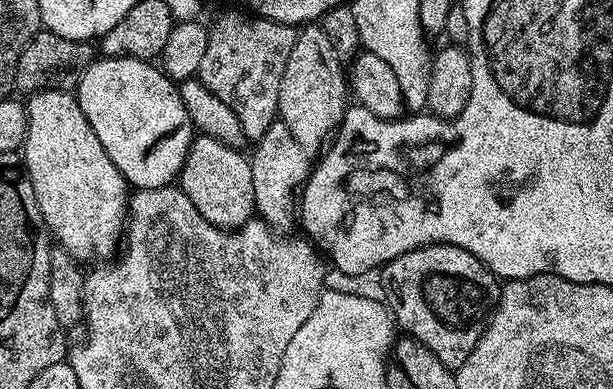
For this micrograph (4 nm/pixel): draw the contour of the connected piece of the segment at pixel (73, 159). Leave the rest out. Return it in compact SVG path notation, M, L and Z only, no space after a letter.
M41 89L29 97L32 98L27 98L26 101L28 129L24 133L22 164L34 187L44 227L54 238L55 244L65 249L71 257L75 257L77 262L95 262L97 259L107 258L110 255L108 253L117 248L126 228L129 183L122 171L118 171L118 167L110 163L110 155L102 151L102 143L98 143L94 127L90 127L86 115L82 115L82 107L71 92L63 89Z

